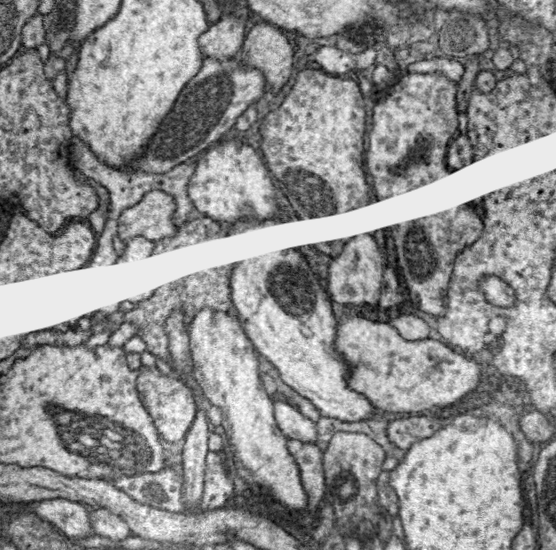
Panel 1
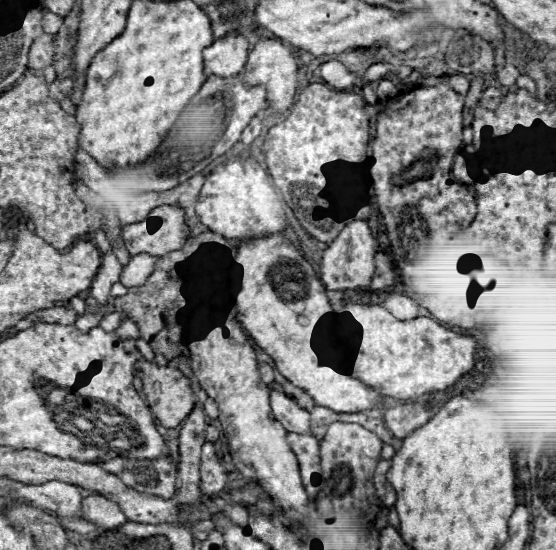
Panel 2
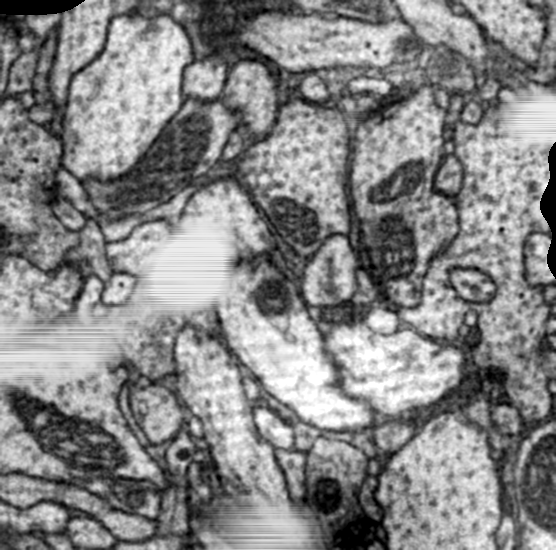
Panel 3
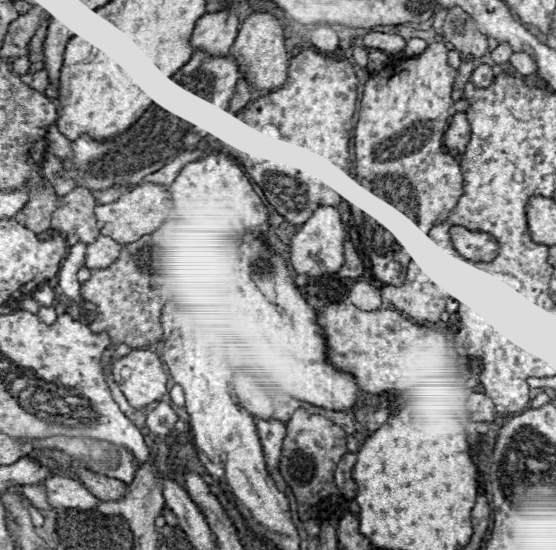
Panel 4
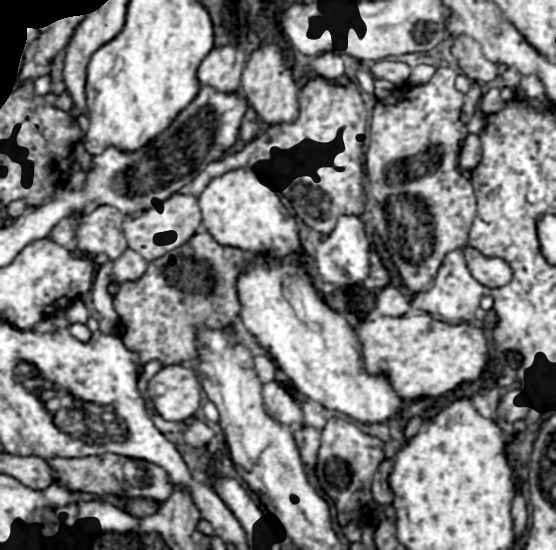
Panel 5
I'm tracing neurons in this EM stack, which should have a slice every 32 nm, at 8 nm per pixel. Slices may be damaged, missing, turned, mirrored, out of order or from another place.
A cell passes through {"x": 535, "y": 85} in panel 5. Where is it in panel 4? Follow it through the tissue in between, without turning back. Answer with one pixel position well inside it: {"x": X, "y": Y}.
{"x": 524, "y": 64}

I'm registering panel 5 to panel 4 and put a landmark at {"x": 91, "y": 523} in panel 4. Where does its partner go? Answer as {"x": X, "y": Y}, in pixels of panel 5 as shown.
{"x": 127, "y": 544}

